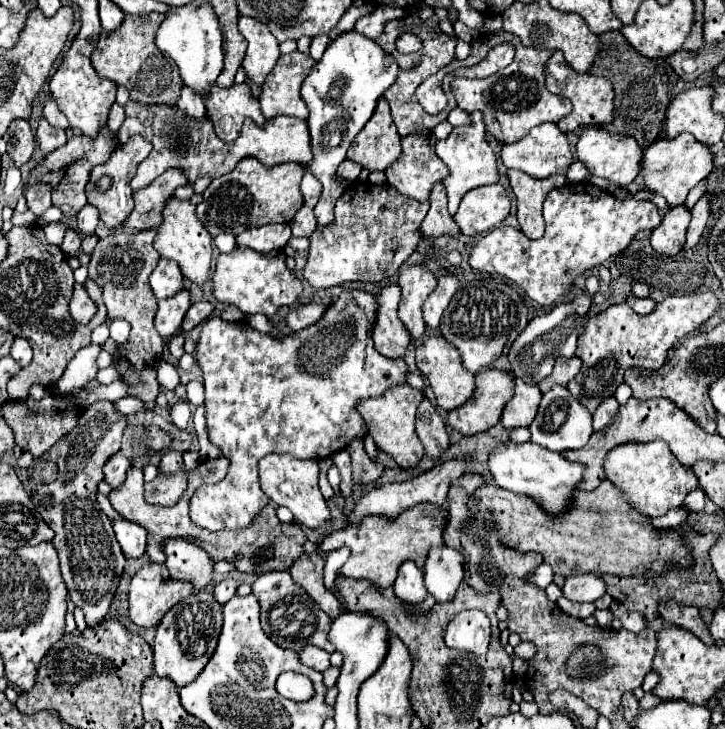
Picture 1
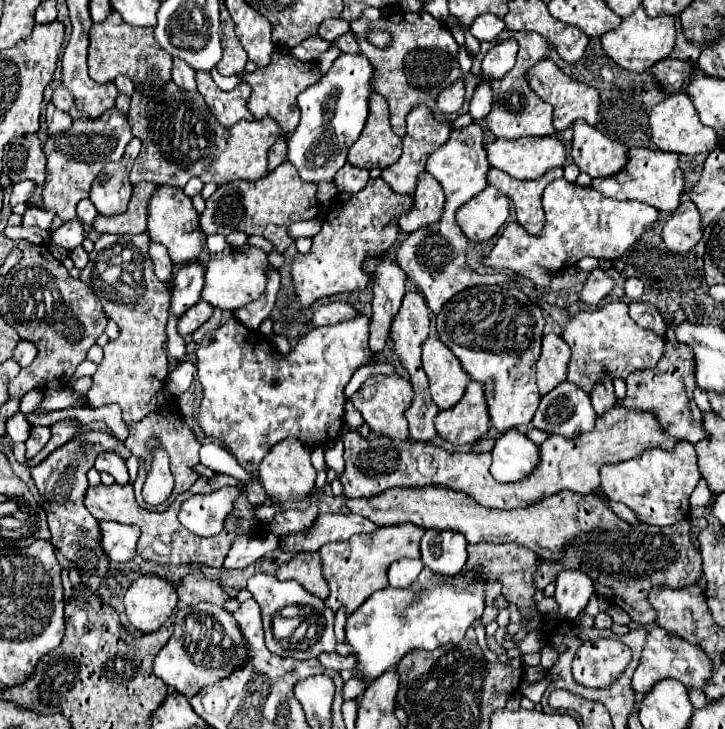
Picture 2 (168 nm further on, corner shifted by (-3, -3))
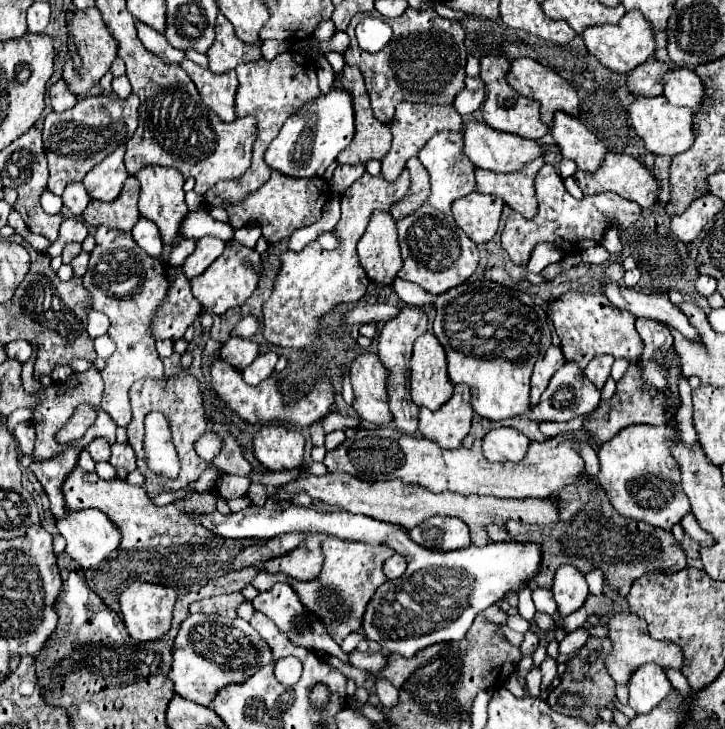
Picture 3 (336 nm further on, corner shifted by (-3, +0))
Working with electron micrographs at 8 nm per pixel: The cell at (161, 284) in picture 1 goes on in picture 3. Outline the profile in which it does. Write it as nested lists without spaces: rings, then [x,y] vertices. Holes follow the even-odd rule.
[[[140,217],[138,225],[134,225],[132,229],[132,235],[134,235],[134,241],[146,251],[150,253],[150,257],[162,257],[162,239],[160,239],[160,233],[158,233],[158,227],[150,221],[146,221],[144,217]]]

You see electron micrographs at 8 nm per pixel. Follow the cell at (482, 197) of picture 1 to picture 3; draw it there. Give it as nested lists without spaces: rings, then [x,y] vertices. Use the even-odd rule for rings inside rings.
[[[474,191],[464,199],[456,199],[452,203],[452,213],[458,227],[474,243],[486,243],[496,235],[502,209],[504,201],[500,197],[480,191]]]

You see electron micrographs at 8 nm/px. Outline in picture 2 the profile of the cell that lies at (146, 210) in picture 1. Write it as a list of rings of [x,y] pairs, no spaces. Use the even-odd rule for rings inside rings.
[[[142,182],[134,186],[128,210],[118,216],[102,216],[98,214],[94,218],[92,228],[100,234],[142,234],[146,232],[146,210],[148,210],[148,200],[152,192],[156,190],[156,184],[152,182]]]

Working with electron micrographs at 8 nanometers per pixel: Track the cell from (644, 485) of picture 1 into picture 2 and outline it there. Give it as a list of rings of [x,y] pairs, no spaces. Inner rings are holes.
[[[682,440],[674,446],[674,450],[664,448],[648,448],[636,458],[618,464],[606,464],[600,468],[602,488],[608,498],[624,502],[640,522],[652,526],[672,526],[690,514],[688,498],[700,480],[698,472],[698,456],[690,442]]]

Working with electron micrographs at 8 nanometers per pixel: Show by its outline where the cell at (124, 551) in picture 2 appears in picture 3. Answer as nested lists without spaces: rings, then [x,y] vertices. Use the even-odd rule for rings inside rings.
[[[86,509],[86,511],[72,511],[70,517],[64,517],[62,521],[56,523],[60,535],[66,539],[66,553],[82,567],[82,569],[90,569],[96,567],[98,563],[102,563],[104,559],[110,557],[112,551],[116,551],[120,547],[122,541],[122,533],[118,531],[118,527],[112,523],[110,517],[106,517],[106,513],[98,511],[98,509]]]

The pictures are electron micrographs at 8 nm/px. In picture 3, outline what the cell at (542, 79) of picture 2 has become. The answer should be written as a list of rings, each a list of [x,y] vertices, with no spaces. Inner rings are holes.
[[[534,59],[512,61],[508,81],[520,95],[540,101],[542,121],[546,125],[552,125],[556,111],[564,111],[574,117],[580,115],[578,93],[574,93],[574,87]]]

